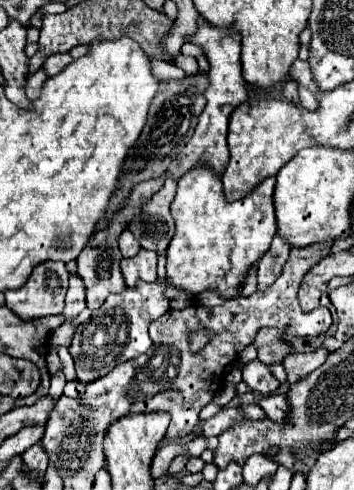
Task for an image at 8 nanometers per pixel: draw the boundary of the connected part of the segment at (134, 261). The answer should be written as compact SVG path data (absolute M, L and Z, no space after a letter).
M142 249L138 255L134 255L130 259L122 259L122 273L124 273L128 287L136 287L138 279L154 281L156 261L158 261L158 255L148 249Z

